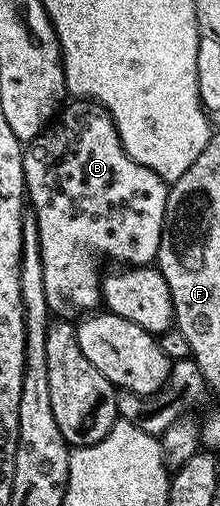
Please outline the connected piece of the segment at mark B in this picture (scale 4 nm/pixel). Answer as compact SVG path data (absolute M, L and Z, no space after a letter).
M74 99L69 103L71 105L68 106L69 104L67 104L55 116L54 120L42 130L39 137L25 146L22 154L22 178L26 181L24 193L28 198L29 208L36 219L36 227L40 237L40 259L44 269L44 299L48 299L50 312L58 319L78 319L83 315L95 312L103 304L102 277L100 272L98 273L98 257L111 257L112 260L119 261L117 264L122 267L150 267L157 262L168 192L167 182L163 181L160 175L156 175L156 171L136 163L126 154L120 143L120 135L116 131L114 120L110 118L109 113L102 106L95 105L89 99Z

